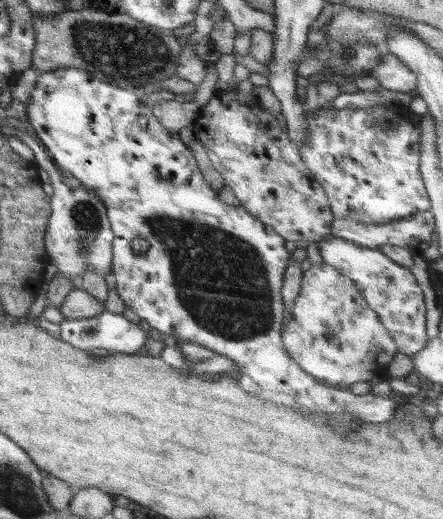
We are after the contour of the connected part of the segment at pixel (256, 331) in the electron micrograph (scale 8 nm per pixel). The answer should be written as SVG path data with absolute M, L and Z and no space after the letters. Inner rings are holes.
M70 67L60 68L54 71L49 71L38 76L38 81L32 89L30 101L28 101L28 109L26 109L27 122L26 125L32 127L31 133L39 138L39 141L44 144L44 147L51 153L51 159L61 171L69 171L73 177L76 177L81 184L86 187L86 191L92 195L97 195L103 201L107 208L107 217L111 224L111 231L114 233L111 268L114 271L116 278L116 291L125 306L140 317L145 319L150 325L155 335L162 334L172 335L176 338L179 344L181 343L198 343L203 347L211 349L215 353L228 356L236 365L236 377L241 375L249 375L256 384L260 384L264 391L268 392L284 392L290 394L296 402L304 404L307 408L314 410L324 410L330 413L348 412L354 413L354 416L359 417L368 423L386 423L390 419L394 419L396 413L395 398L391 396L374 395L355 395L349 389L343 390L338 387L332 387L325 382L318 381L308 372L302 371L300 365L296 361L292 361L292 357L288 355L288 351L284 349L281 339L281 327L284 321L284 302L281 296L281 287L283 285L283 276L287 269L287 262L290 259L291 253L286 250L285 240L277 235L272 227L261 223L259 219L250 216L242 207L234 207L222 203L219 195L214 193L210 184L204 179L197 161L187 145L180 137L170 130L163 128L159 122L152 124L146 128L140 126L136 120L140 114L140 106L144 102L143 99L137 96L131 89L118 87L114 84L104 82L90 75L87 71ZM141 238L150 247L143 253L136 253L132 250L130 243L134 239Z

